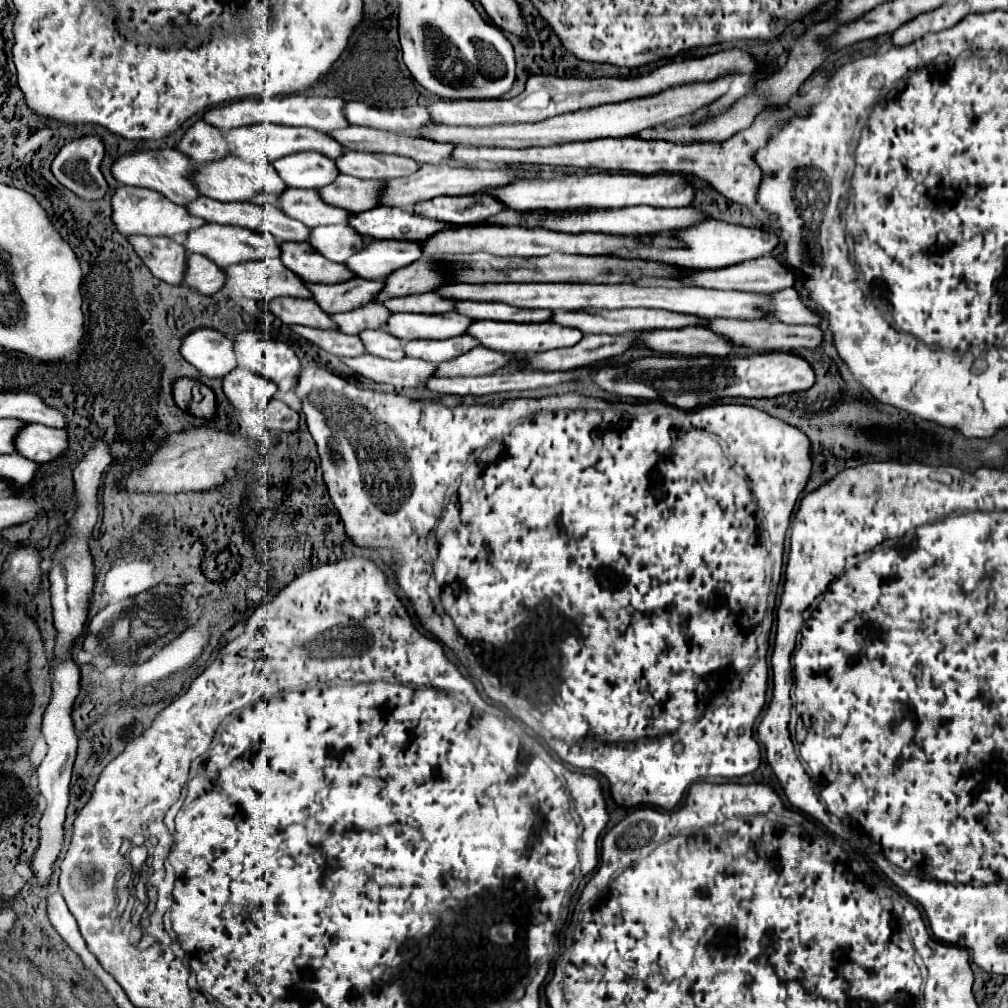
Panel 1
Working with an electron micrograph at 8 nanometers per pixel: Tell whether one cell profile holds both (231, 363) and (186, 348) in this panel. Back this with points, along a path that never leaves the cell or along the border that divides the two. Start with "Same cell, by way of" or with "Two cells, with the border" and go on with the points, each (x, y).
Same cell, by way of (203, 350)

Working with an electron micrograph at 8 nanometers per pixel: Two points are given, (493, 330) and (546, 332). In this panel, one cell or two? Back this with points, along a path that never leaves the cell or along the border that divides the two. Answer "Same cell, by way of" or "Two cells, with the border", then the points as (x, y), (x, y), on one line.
Same cell, by way of (549, 337)

